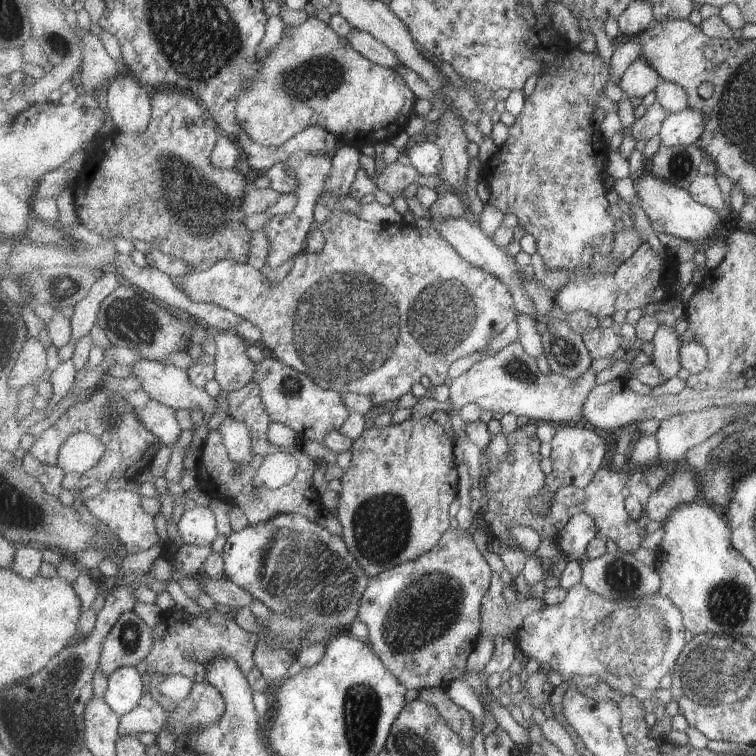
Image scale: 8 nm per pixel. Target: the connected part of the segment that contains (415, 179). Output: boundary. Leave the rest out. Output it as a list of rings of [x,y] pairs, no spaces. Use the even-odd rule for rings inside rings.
[[[398,161],[386,165],[375,179],[377,180],[378,188],[391,196],[405,190],[407,186],[411,186],[413,183],[430,187],[431,189],[437,188],[441,184],[439,176],[423,176],[418,171],[418,168],[415,168],[411,163],[407,165]]]

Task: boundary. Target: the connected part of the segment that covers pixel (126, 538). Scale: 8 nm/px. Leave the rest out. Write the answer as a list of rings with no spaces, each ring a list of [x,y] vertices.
[[[124,489],[118,491],[103,490],[99,495],[85,501],[85,506],[92,516],[107,523],[113,529],[129,555],[142,553],[155,545],[162,544],[161,536],[155,528],[155,518],[143,510],[141,497],[139,493]]]

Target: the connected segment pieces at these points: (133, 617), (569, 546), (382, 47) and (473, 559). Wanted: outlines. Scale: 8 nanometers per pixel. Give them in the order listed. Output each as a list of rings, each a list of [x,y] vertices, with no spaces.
[[[135,610],[124,612],[103,643],[100,660],[103,676],[109,678],[123,667],[137,668],[151,654],[153,647],[152,628]]]
[[[587,513],[571,517],[558,536],[557,547],[569,561],[585,561],[589,543],[599,536],[595,519]]]
[[[354,28],[348,39],[364,57],[367,57],[375,64],[391,69],[399,66],[399,64],[404,66],[394,50],[391,50],[387,44],[377,40],[367,31],[360,31]]]
[[[456,528],[447,531],[437,546],[417,560],[407,561],[371,578],[362,596],[358,620],[368,627],[366,641],[409,691],[447,690],[451,683],[462,680],[475,689],[483,703],[488,674],[472,671],[468,660],[482,634],[482,602],[490,591],[493,575],[472,532]]]

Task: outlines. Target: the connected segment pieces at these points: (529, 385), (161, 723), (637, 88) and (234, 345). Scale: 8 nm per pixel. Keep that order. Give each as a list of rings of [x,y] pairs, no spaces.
[[[517,340],[494,356],[483,356],[466,373],[452,381],[449,394],[452,409],[446,414],[449,416],[451,430],[458,438],[465,435],[466,426],[459,412],[469,402],[475,403],[482,410],[527,416],[533,422],[545,421],[560,427],[563,422],[574,421],[581,425],[584,423],[584,405],[591,391],[598,385],[597,378],[598,374],[592,369],[576,379],[558,375],[555,371],[543,374],[537,366],[536,358]]]
[[[147,692],[135,710],[120,718],[120,736],[139,732],[161,734],[167,728],[167,722],[169,713]]]
[[[645,59],[633,60],[620,80],[619,88],[629,98],[645,98],[658,87],[662,76]]]
[[[215,331],[216,382],[223,393],[241,390],[254,380],[256,364],[247,356],[248,342],[235,332]]]

